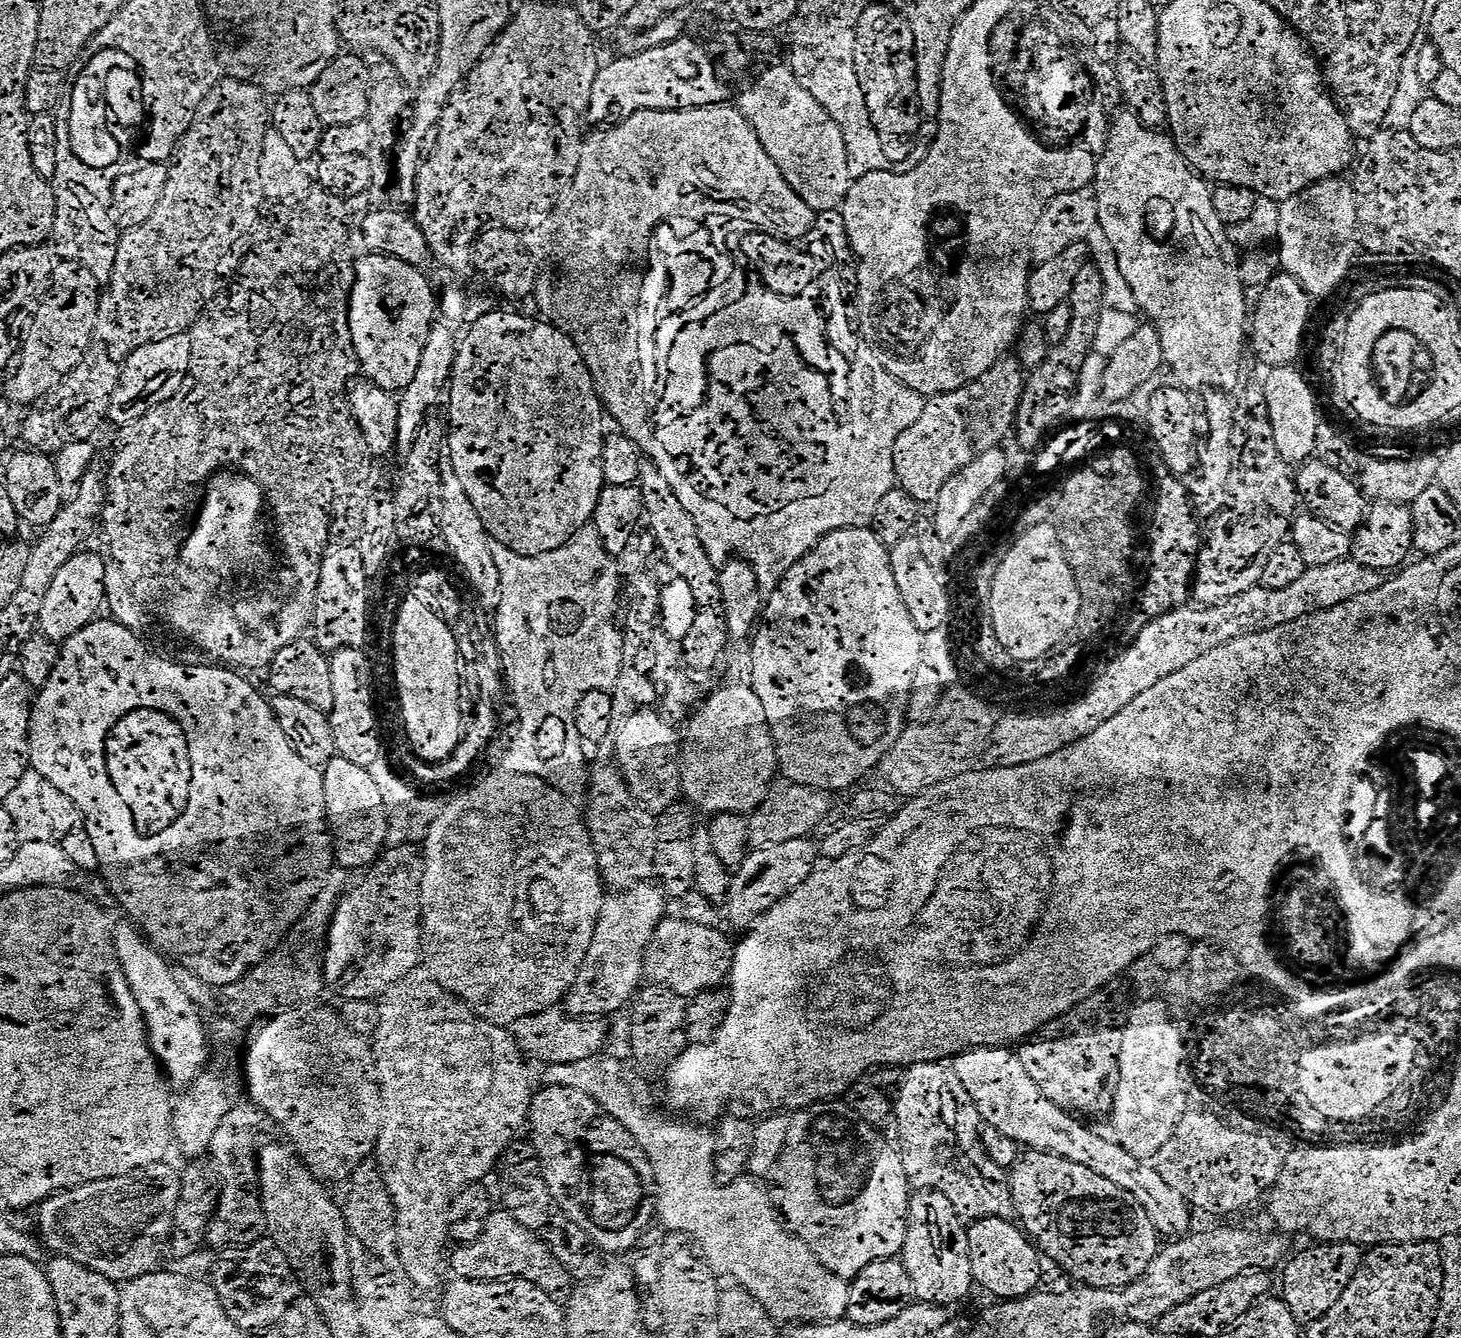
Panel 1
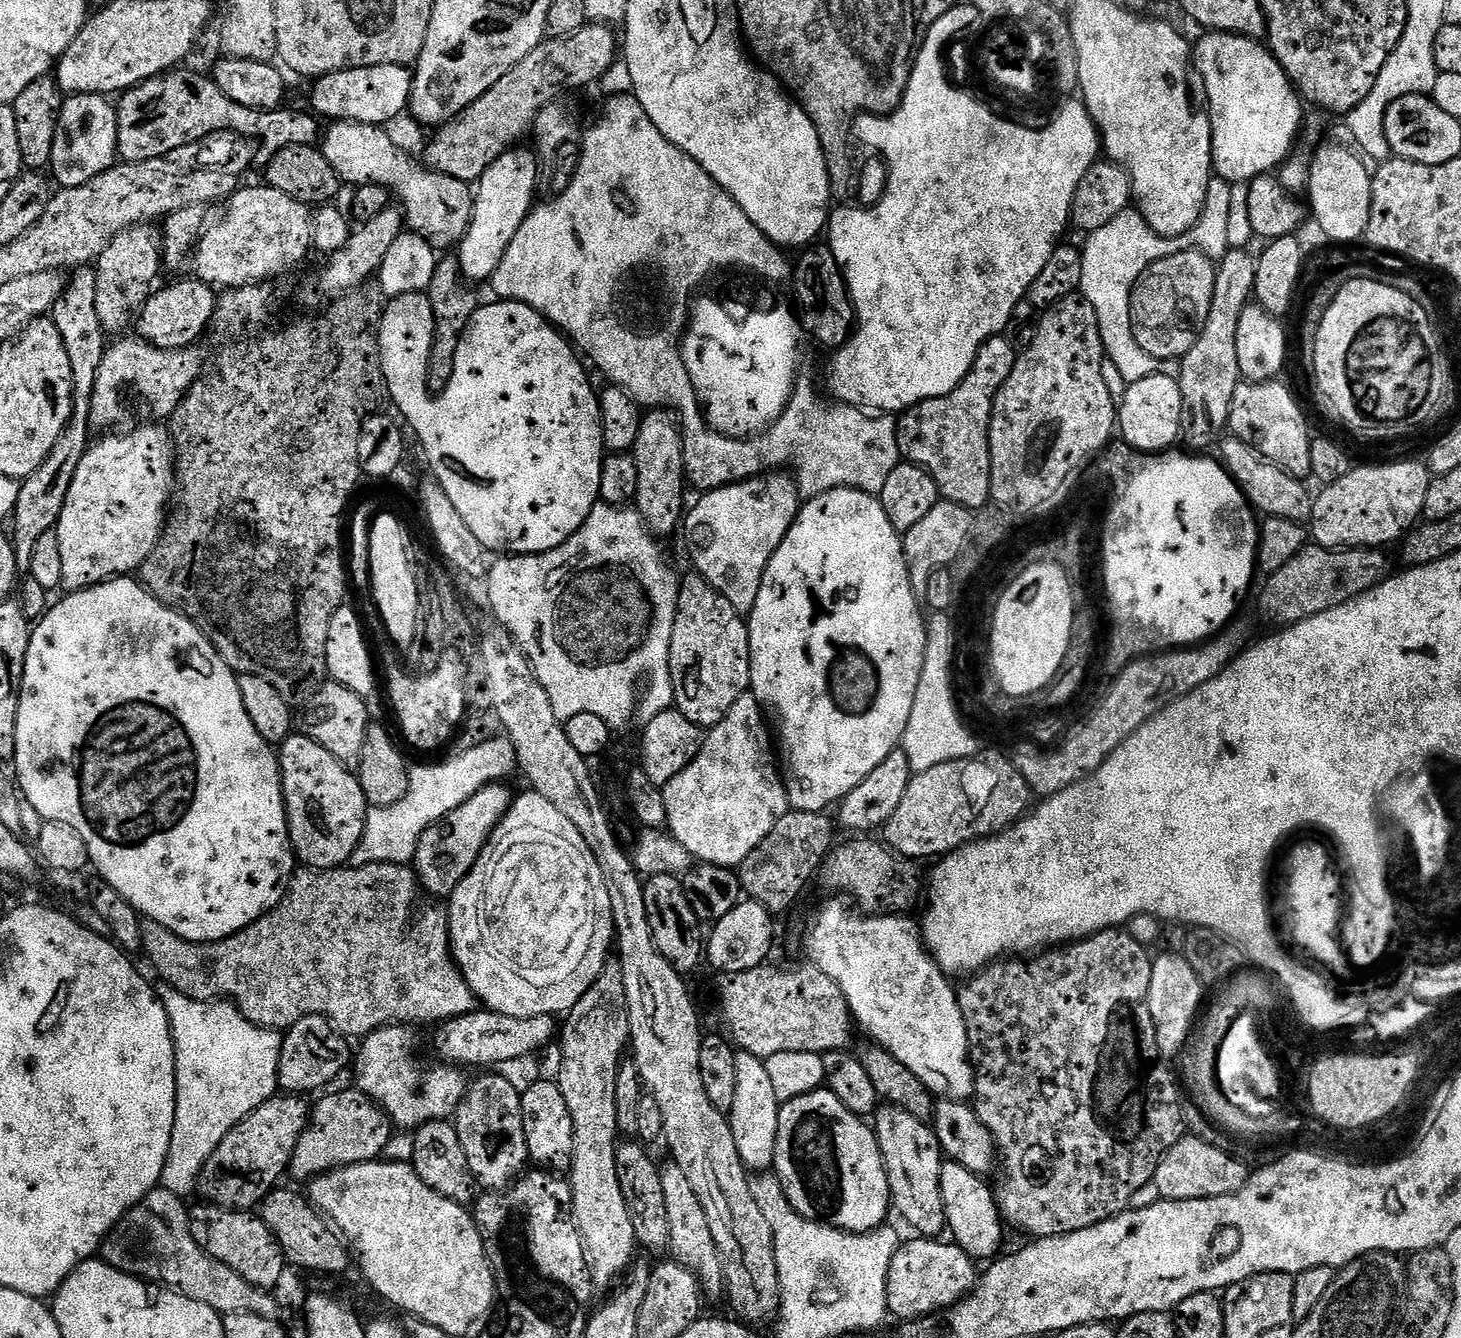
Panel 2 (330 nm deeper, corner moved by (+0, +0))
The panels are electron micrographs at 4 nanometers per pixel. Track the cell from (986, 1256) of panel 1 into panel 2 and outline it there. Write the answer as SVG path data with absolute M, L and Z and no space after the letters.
M944 1162L940 1165L940 1193L944 1203L947 1231L952 1231L951 1239L963 1252L971 1256L973 1261L988 1262L1001 1251L999 1248L1004 1240L1005 1225L1002 1223L997 1197L980 1180L983 1179L977 1173L961 1164Z

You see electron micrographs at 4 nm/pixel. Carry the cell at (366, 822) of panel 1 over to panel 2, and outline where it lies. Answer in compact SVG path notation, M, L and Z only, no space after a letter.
M293 734L279 745L280 780L284 783L284 809L288 812L288 837L292 840L294 856L305 869L323 870L347 865L352 852L360 844L364 833L364 823L370 807L368 799L362 794L362 786L355 775L330 750L318 746L310 738Z

